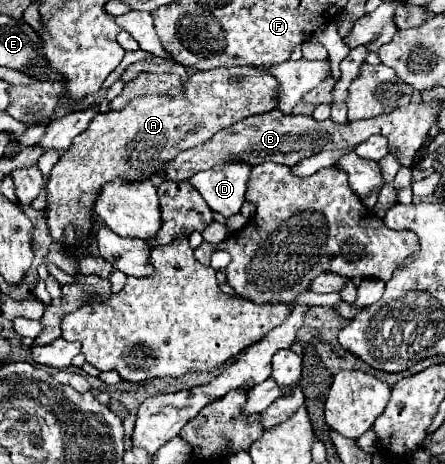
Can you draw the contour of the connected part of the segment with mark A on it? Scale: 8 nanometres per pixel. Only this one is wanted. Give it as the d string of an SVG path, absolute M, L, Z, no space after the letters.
M233 66L233 68L215 68L207 72L195 72L183 80L183 94L151 94L151 96L135 96L125 108L109 110L105 114L97 114L85 132L81 132L71 148L59 158L55 168L51 170L47 190L47 222L49 232L55 242L63 240L63 228L67 224L75 224L77 242L83 242L93 232L93 202L101 192L103 184L111 182L117 176L125 180L145 180L155 172L163 172L163 164L177 156L179 152L209 140L221 128L231 126L253 114L263 114L275 110L279 104L279 82L273 74L265 72L261 66Z

